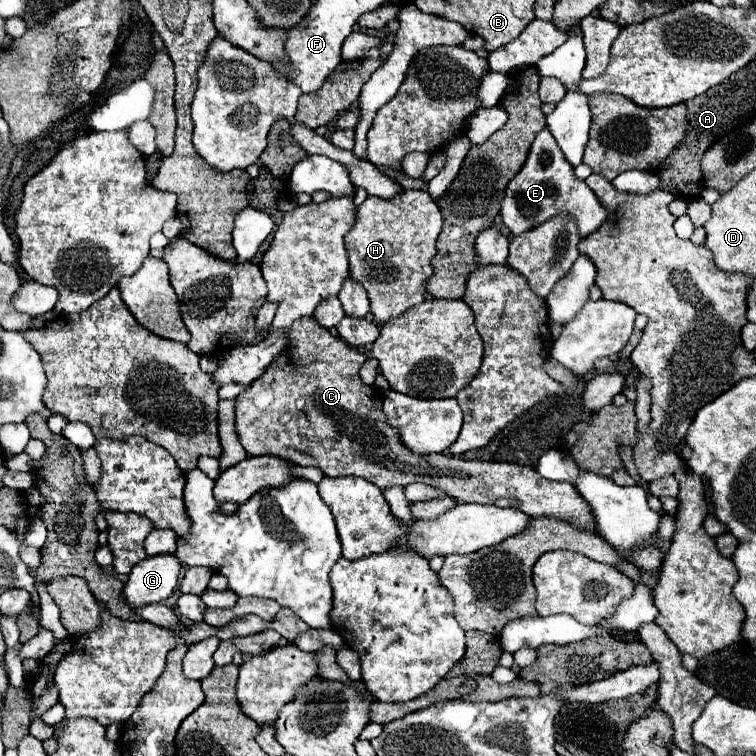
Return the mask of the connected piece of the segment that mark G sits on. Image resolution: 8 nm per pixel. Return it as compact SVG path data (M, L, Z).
M157 554L133 566L123 596L131 608L169 598L177 586L181 562L175 554Z

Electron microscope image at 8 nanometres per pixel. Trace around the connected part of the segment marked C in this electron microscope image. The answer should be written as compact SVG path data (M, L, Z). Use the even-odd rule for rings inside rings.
M303 316L301 320L293 322L287 330L285 330L285 338L287 338L287 346L285 350L273 360L273 364L269 364L269 368L265 368L265 374L261 378L257 378L245 392L241 392L237 398L235 398L235 426L237 426L237 436L243 444L243 448L249 452L249 456L263 456L263 454L269 454L269 456L277 456L277 458L283 458L283 460L289 460L293 464L299 464L299 466L317 466L323 470L325 476L359 476L359 478L365 478L369 482L373 482L375 486L379 486L381 490L389 488L389 486L407 486L407 484L413 484L413 482L423 482L423 484L429 484L429 486L437 486L445 492L449 492L449 496L457 498L459 502L477 502L477 504L493 504L493 506L501 506L501 508L517 508L533 518L557 518L557 520L565 520L569 524L575 524L575 528L593 528L593 532L597 532L597 520L595 520L595 514L593 514L593 508L591 504L585 504L585 498L569 484L569 482L551 482L551 480L545 480L535 468L531 466L521 466L521 464L511 464L511 462L483 462L483 460L461 460L461 458L455 458L455 456L447 456L447 454L427 454L427 456L417 456L413 452L409 452L401 440L399 440L399 434L389 428L387 424L387 418L381 410L381 402L383 402L383 396L377 388L373 386L365 386L361 380L359 380L359 368L361 364L367 360L365 354L361 354L359 350L355 348L349 348L341 338L333 336L327 328L323 328L313 316Z

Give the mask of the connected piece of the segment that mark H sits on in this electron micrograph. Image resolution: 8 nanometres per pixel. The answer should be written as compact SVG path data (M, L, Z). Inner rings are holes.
M405 190L391 200L367 196L359 206L357 222L345 236L345 248L349 252L349 276L367 290L375 322L389 322L425 300L425 282L433 274L431 258L441 226L439 206L425 190Z

